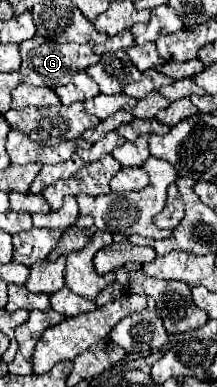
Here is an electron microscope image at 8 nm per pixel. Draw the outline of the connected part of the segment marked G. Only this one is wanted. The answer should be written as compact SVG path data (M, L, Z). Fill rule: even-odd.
M34 35L32 39L20 43L20 53L22 53L20 73L26 77L26 83L36 87L50 87L50 89L66 85L68 81L72 81L74 73L100 61L100 55L92 53L92 45L56 43L56 41L48 41L42 35Z

